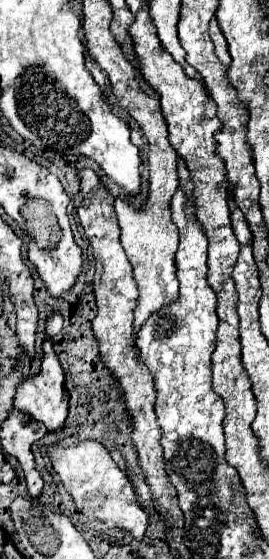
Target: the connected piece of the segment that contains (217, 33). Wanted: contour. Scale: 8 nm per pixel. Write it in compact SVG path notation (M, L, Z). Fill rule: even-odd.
M215 18L209 24L209 34L211 34L211 40L215 44L215 54L221 58L221 62L225 66L229 66L231 64L231 56L229 56L229 50L227 50L227 42L225 42L225 36L221 34L221 28L219 28L219 24L217 24Z

